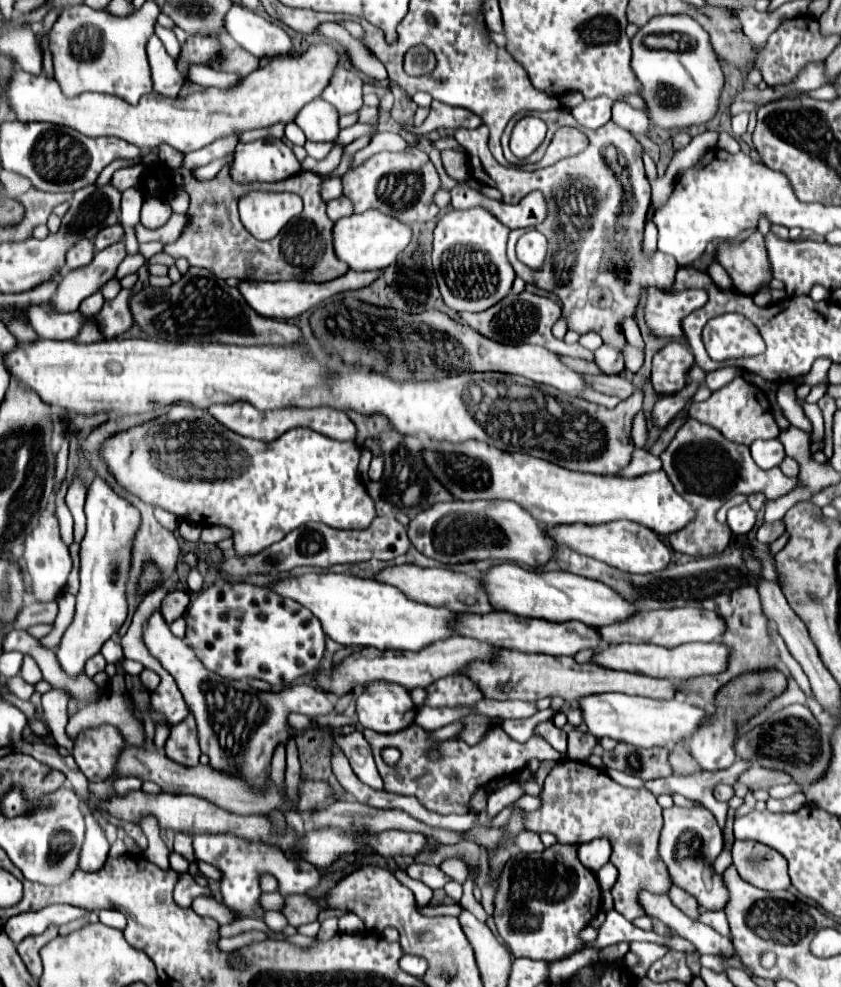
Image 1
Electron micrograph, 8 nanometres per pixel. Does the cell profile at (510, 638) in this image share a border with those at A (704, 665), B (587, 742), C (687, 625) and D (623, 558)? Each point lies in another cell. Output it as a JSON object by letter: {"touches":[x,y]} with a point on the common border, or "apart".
{"A":{"touches":[602,650]},"B":"apart","C":{"touches":[602,637]},"D":"apart"}

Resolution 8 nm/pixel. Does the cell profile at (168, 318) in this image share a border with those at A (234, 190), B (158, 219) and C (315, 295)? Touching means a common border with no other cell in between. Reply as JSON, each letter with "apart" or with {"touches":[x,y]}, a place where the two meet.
{"A":{"touches":[209,271]},"B":"apart","C":{"touches":[259,312]}}

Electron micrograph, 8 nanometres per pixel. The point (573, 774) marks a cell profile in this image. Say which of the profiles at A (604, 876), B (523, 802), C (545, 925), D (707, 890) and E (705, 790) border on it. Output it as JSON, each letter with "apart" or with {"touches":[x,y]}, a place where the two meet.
{"A":{"touches":[617,874]},"B":{"touches":[535,809]},"C":{"touches":[567,844]},"D":{"touches":[658,851]},"E":{"touches":[650,792]}}

